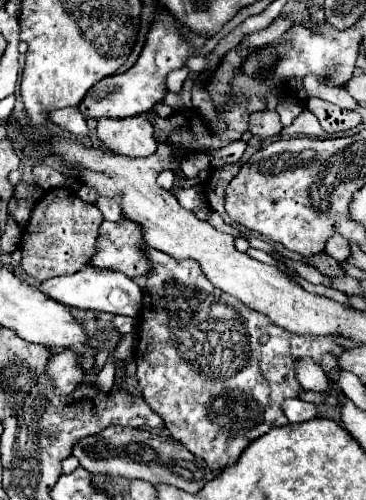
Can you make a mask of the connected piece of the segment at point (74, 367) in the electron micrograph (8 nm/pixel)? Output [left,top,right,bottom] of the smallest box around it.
[47,351,85,395]

